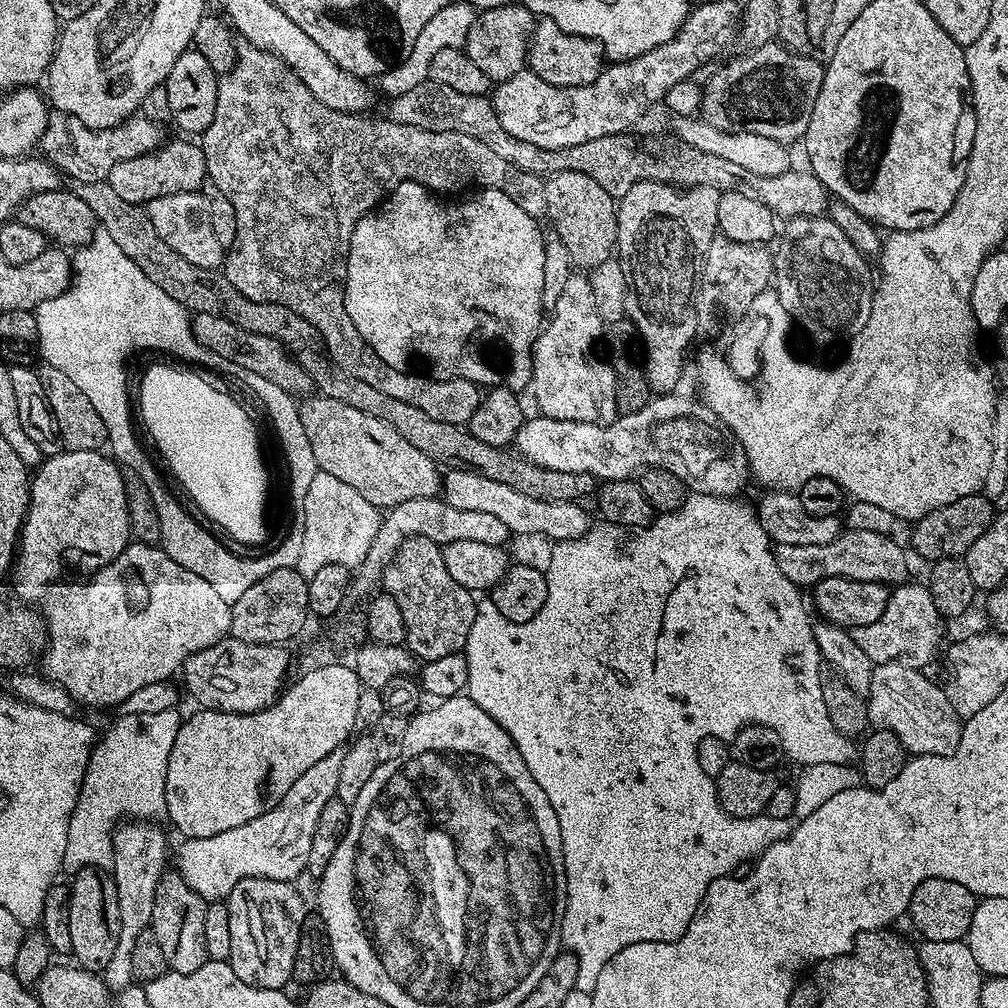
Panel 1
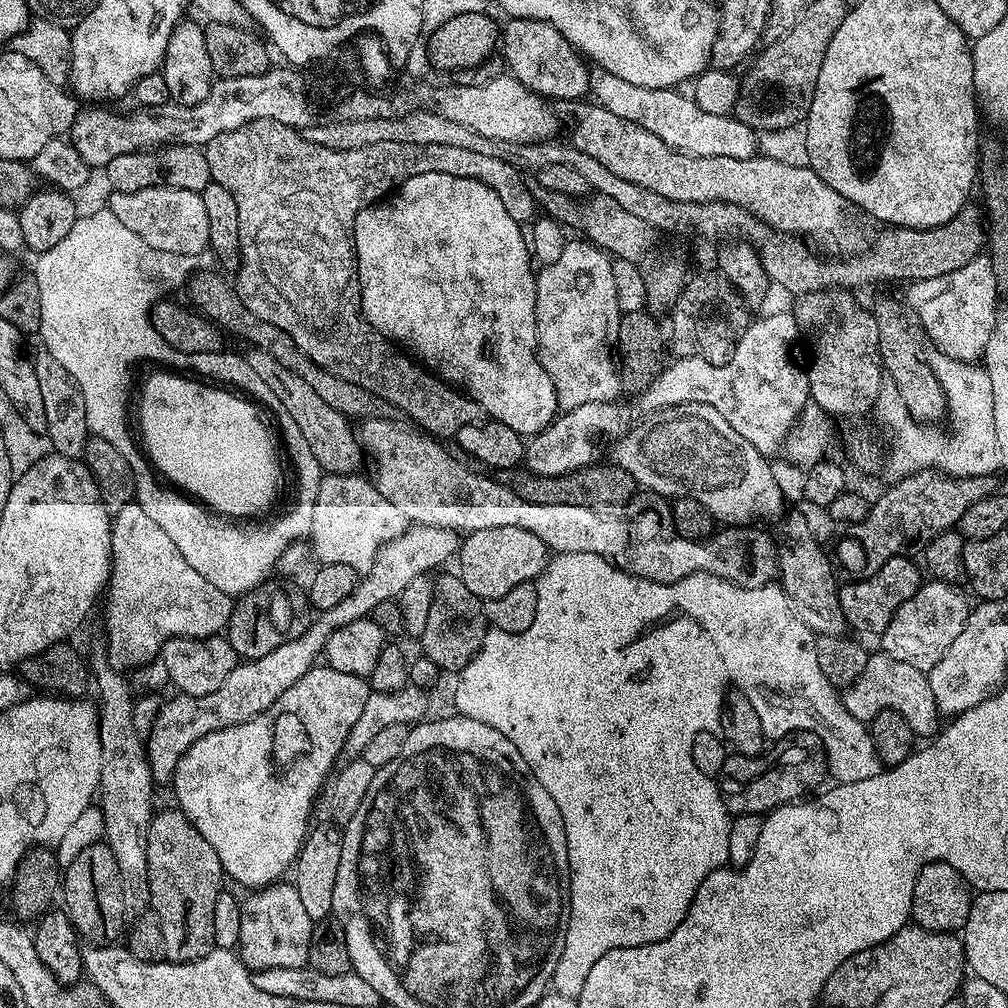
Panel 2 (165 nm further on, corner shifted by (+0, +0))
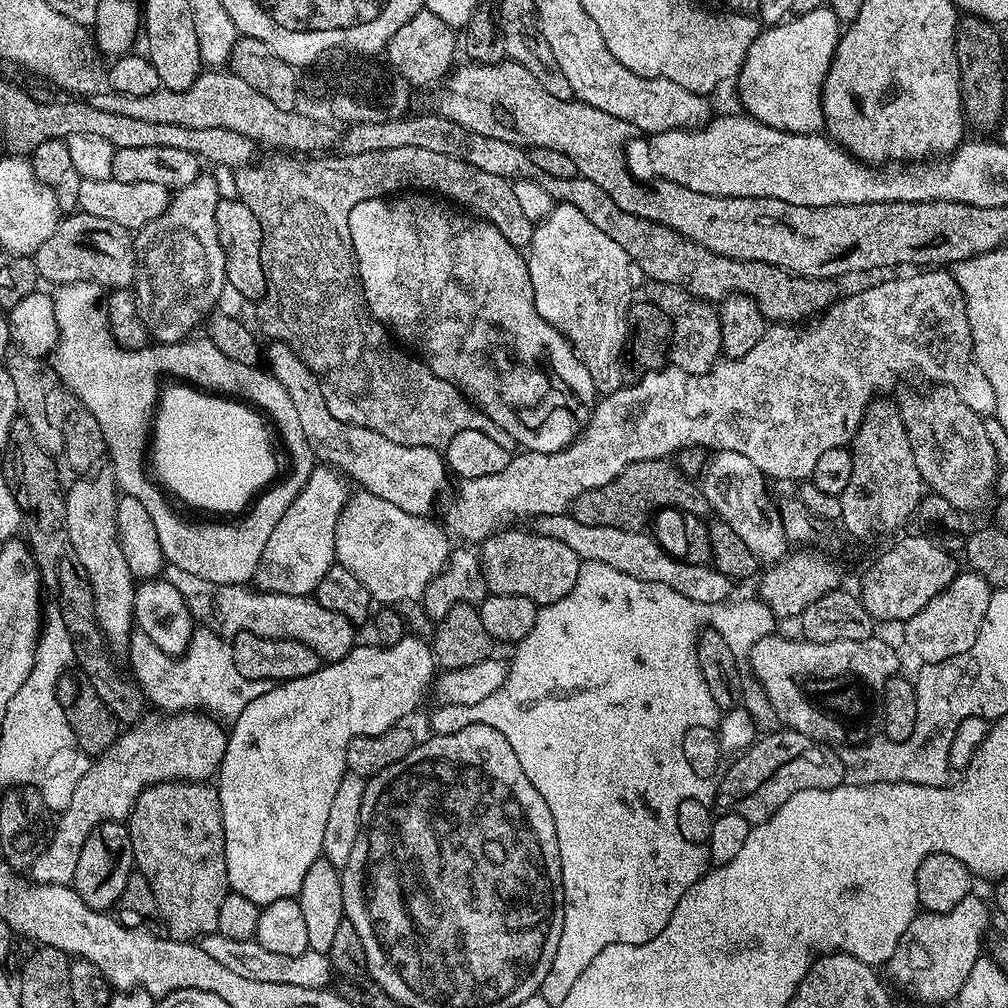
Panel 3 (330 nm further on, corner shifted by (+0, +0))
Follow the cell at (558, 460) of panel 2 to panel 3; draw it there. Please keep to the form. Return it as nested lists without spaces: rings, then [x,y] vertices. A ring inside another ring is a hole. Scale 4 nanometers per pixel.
[[[916,270],[913,272],[916,272],[913,276],[900,276],[897,280],[884,280],[881,284],[874,285],[873,288],[864,288],[861,292],[846,297],[845,300],[844,297],[837,299],[836,303],[824,309],[819,316],[809,319],[803,327],[796,322],[791,324],[773,323],[771,326],[765,327],[762,339],[754,346],[754,350],[750,350],[750,354],[746,354],[737,360],[725,359],[723,362],[717,362],[711,370],[703,372],[700,376],[692,376],[689,372],[665,366],[659,372],[643,373],[637,384],[630,385],[631,383],[629,383],[627,386],[620,387],[616,392],[607,393],[593,408],[592,417],[588,419],[588,423],[584,425],[580,435],[562,450],[557,452],[529,452],[524,450],[513,455],[512,461],[506,466],[506,470],[502,470],[498,474],[486,474],[486,478],[460,480],[458,484],[460,489],[457,490],[456,497],[453,498],[452,505],[448,508],[447,531],[453,537],[461,536],[464,539],[461,541],[464,542],[472,542],[468,540],[483,542],[493,532],[497,531],[498,525],[511,525],[508,523],[515,516],[539,518],[559,512],[568,512],[573,502],[583,492],[594,490],[598,486],[606,486],[606,482],[618,478],[618,474],[622,474],[622,470],[626,470],[628,464],[642,462],[643,460],[663,460],[679,453],[680,449],[687,448],[689,445],[709,446],[708,444],[720,444],[716,446],[719,446],[725,452],[746,454],[746,458],[750,458],[750,462],[754,462],[754,466],[758,466],[758,470],[762,470],[765,477],[771,478],[773,481],[775,481],[774,479],[796,480],[795,482],[807,481],[812,475],[819,456],[825,450],[845,447],[851,441],[853,434],[856,433],[856,427],[864,421],[864,414],[868,411],[868,406],[877,393],[888,394],[884,392],[890,391],[899,382],[900,376],[906,375],[907,372],[921,372],[926,379],[932,380],[928,382],[953,388],[962,398],[962,402],[966,402],[966,406],[970,406],[970,410],[981,414],[995,413],[994,386],[990,386],[990,378],[986,378],[986,374],[976,365],[976,358],[972,354],[972,335],[970,334],[970,322],[966,314],[966,302],[955,275],[948,270]]]

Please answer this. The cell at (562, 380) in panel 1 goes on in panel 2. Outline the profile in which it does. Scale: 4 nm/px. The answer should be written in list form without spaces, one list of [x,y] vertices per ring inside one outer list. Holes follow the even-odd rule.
[[[587,240],[565,243],[562,255],[536,272],[536,354],[554,382],[561,409],[599,400],[612,402],[621,395],[614,359],[621,315],[612,260]]]

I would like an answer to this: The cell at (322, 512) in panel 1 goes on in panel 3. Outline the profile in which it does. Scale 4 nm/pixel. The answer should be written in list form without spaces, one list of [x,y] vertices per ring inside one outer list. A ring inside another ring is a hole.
[[[363,490],[351,493],[338,518],[336,527],[336,564],[350,570],[366,590],[370,590],[373,601],[380,606],[403,606],[407,600],[419,601],[426,586],[448,564],[450,555],[450,536],[443,527],[440,528],[428,516],[415,516],[406,510],[398,510],[394,502],[378,498]]]

